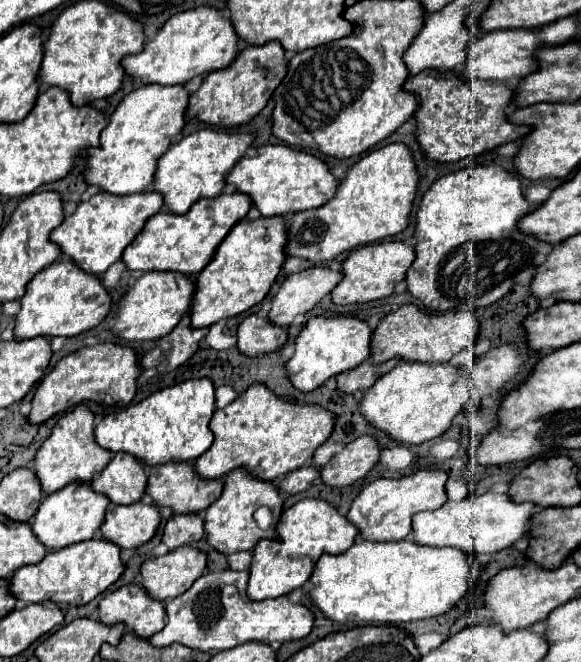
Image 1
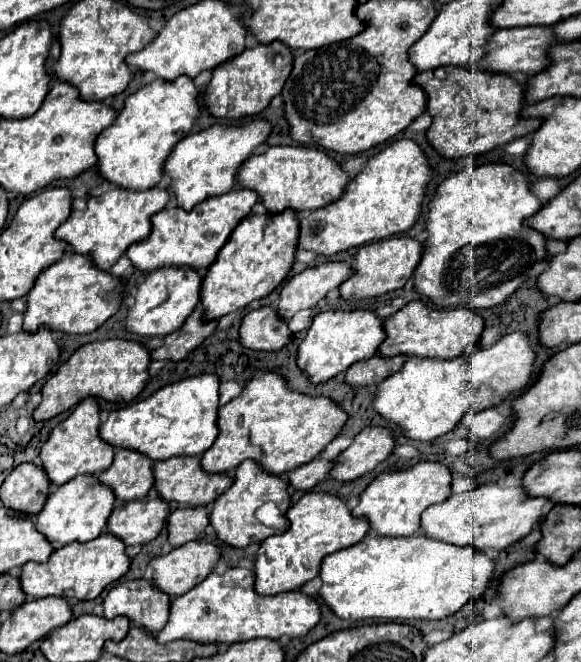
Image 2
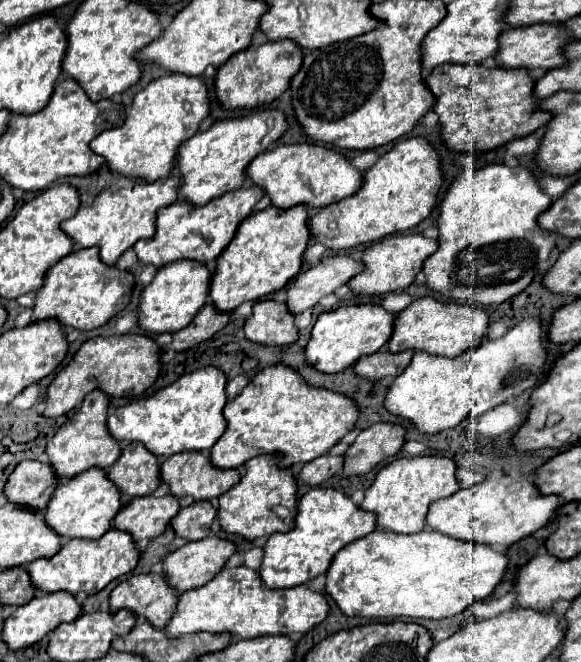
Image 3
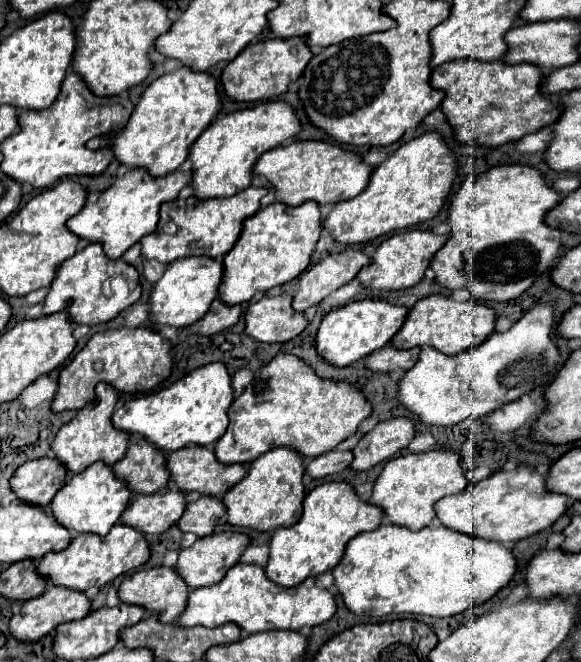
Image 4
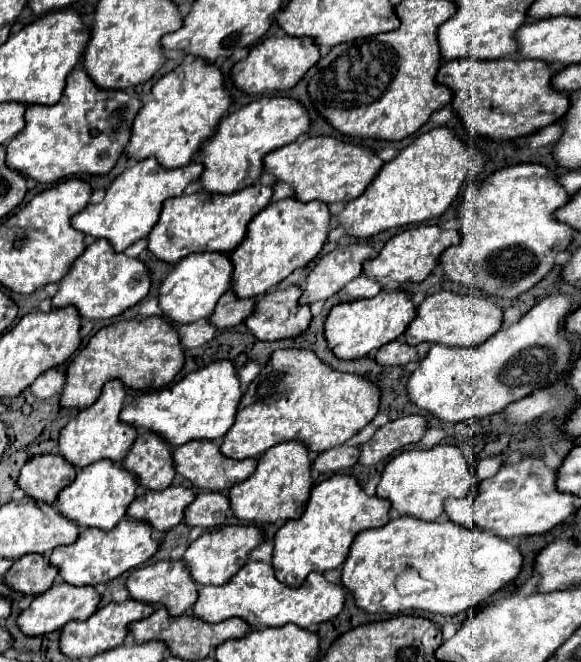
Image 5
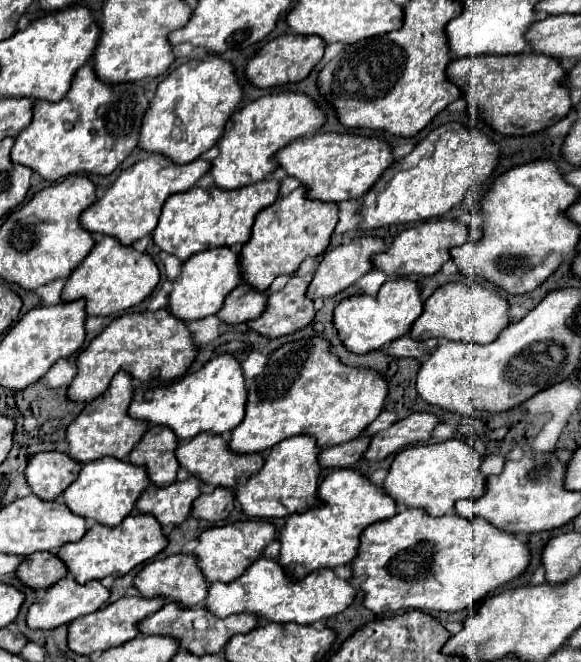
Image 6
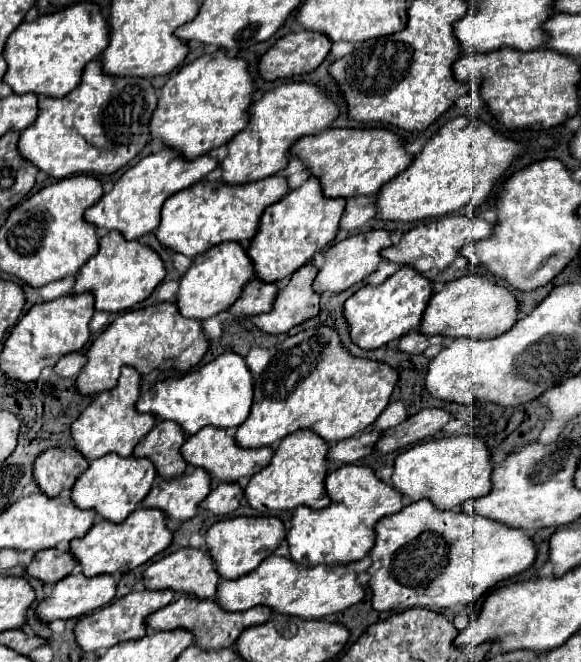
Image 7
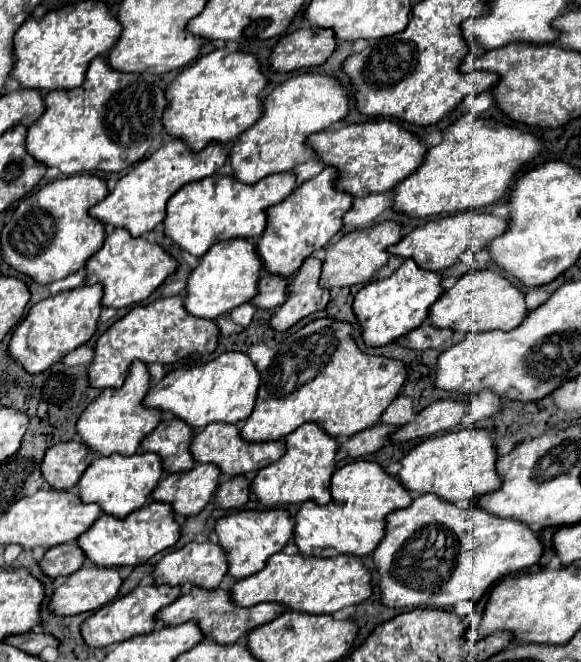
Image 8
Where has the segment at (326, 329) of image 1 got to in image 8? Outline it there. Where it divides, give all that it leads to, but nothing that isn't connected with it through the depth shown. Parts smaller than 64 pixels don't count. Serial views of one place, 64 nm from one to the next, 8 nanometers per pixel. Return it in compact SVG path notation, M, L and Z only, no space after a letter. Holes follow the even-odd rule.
M404 260L404 264L390 278L366 284L352 302L352 312L362 328L364 344L370 348L384 346L418 328L428 318L428 310L438 300L438 294L442 294L440 282L440 274L422 272L414 260Z

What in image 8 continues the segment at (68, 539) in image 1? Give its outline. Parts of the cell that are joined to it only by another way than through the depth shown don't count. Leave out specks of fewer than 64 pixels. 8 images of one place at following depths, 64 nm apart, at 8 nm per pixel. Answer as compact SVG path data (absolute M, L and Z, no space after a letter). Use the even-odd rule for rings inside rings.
M140 452L132 456L98 456L92 460L92 464L78 482L78 498L84 504L98 504L104 514L110 514L114 518L126 518L130 512L138 510L148 502L148 496L156 488L162 474L164 470L158 456L150 452Z

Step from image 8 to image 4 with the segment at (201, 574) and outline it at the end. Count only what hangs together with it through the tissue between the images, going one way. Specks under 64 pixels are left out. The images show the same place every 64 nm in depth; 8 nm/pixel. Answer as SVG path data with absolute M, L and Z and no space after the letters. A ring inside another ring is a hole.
M156 566L150 570L138 570L126 576L118 588L118 598L122 604L142 606L150 610L152 614L156 614L158 620L164 624L174 622L182 614L182 608L186 606L186 596L188 596L188 588L178 576L178 572L174 572L174 568L164 568L164 566Z

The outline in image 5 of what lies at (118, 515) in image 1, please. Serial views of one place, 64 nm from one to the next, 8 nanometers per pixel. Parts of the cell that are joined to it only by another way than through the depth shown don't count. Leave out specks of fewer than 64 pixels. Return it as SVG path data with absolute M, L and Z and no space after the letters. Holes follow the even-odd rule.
M168 486L166 490L142 490L128 506L126 516L138 522L148 522L154 530L166 532L182 522L186 506L194 500L192 488Z

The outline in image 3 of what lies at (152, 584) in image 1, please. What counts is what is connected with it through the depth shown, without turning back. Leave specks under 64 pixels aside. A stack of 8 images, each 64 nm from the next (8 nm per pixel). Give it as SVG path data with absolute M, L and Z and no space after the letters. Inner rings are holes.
M226 538L188 542L164 558L162 574L170 588L186 592L210 582L234 552L234 544Z

